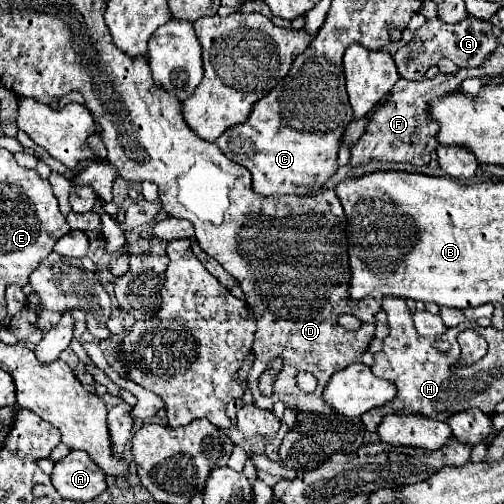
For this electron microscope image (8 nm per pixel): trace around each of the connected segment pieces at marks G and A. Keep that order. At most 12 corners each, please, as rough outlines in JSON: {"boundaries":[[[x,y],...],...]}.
{"boundaries":[[[425,22],[393,54],[399,76],[421,80],[451,58],[481,66],[497,36],[491,22]],[[71,450],[51,482],[63,498],[93,500],[107,488],[87,452]]]}

